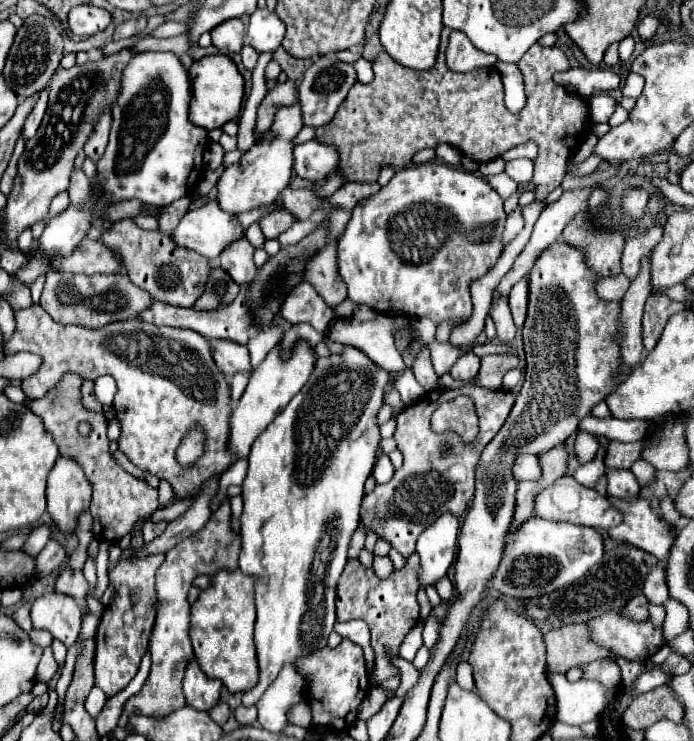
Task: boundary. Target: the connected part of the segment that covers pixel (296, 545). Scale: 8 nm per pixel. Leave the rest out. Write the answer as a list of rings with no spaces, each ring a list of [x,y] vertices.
[[[346,347],[344,355],[332,355],[332,357],[320,357],[316,361],[314,373],[310,377],[310,381],[300,389],[300,393],[296,393],[296,397],[292,397],[292,401],[288,403],[288,407],[266,427],[266,431],[254,441],[252,451],[250,451],[250,469],[248,475],[244,479],[242,485],[242,497],[244,497],[244,513],[240,517],[240,535],[242,535],[242,551],[240,551],[240,561],[238,567],[242,569],[242,573],[246,575],[256,575],[256,629],[254,629],[254,641],[256,641],[256,653],[258,653],[258,683],[248,689],[242,695],[242,705],[256,705],[256,701],[262,697],[262,693],[266,691],[266,687],[278,677],[278,673],[282,671],[282,667],[286,663],[294,665],[300,657],[308,657],[310,653],[314,653],[316,649],[326,647],[328,635],[334,629],[336,623],[336,587],[338,587],[338,579],[346,567],[348,561],[348,545],[352,539],[352,533],[358,527],[358,515],[360,515],[360,503],[364,497],[364,483],[374,467],[376,461],[376,451],[378,451],[378,441],[380,441],[380,433],[376,427],[376,411],[382,407],[382,397],[386,387],[390,385],[392,375],[386,371],[380,371],[368,357],[362,357],[362,353],[358,353],[358,349],[350,349]]]

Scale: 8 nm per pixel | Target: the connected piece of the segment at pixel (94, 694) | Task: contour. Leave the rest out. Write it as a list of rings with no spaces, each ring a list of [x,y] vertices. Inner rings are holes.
[[[93,686],[85,700],[84,706],[90,716],[96,719],[98,714],[101,712],[105,702],[106,696],[104,692],[99,687]]]

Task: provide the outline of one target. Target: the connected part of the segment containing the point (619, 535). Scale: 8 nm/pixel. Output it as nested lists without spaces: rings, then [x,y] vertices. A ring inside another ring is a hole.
[[[612,497],[612,501],[622,509],[624,521],[622,525],[608,529],[608,535],[616,541],[624,541],[636,545],[638,549],[644,549],[656,559],[666,559],[674,543],[676,529],[662,521],[662,515],[656,513],[646,499],[620,501]]]

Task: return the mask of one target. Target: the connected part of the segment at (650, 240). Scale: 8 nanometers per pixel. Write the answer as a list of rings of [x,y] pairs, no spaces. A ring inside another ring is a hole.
[[[654,223],[650,227],[650,231],[642,237],[636,239],[628,239],[624,245],[624,253],[622,253],[622,271],[624,275],[633,281],[640,271],[640,259],[664,237],[664,225],[662,223]]]

